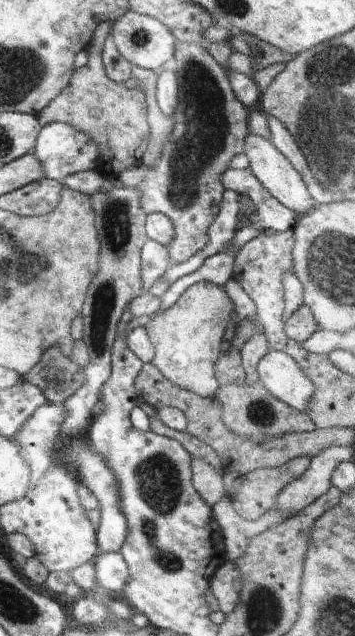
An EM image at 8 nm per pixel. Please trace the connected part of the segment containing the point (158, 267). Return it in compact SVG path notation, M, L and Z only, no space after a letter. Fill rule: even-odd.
M148 239L144 242L140 255L142 280L144 280L142 290L145 293L154 286L156 280L158 280L171 265L166 247L158 244L158 242L154 242L154 240Z

